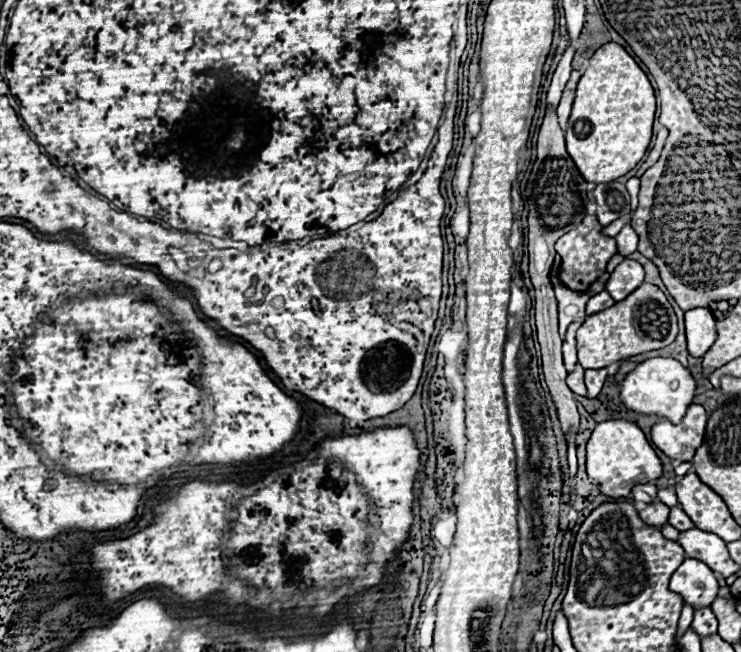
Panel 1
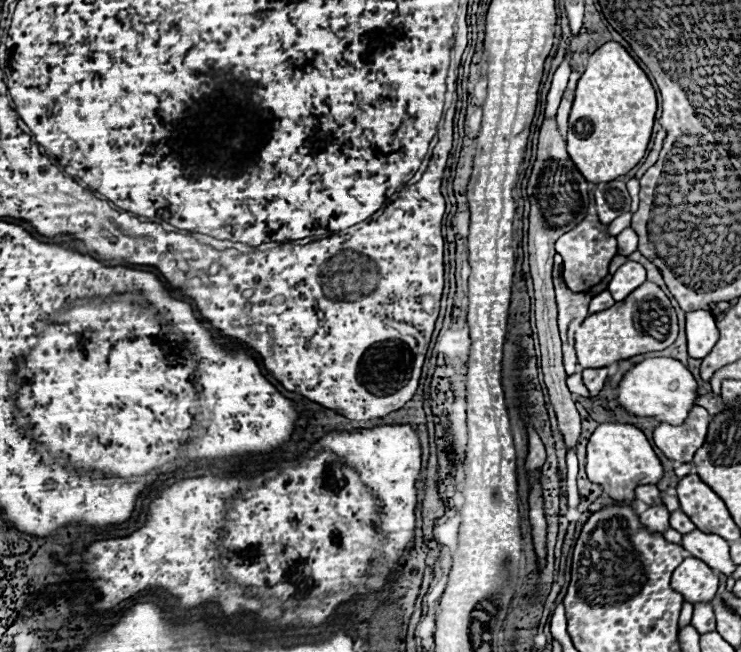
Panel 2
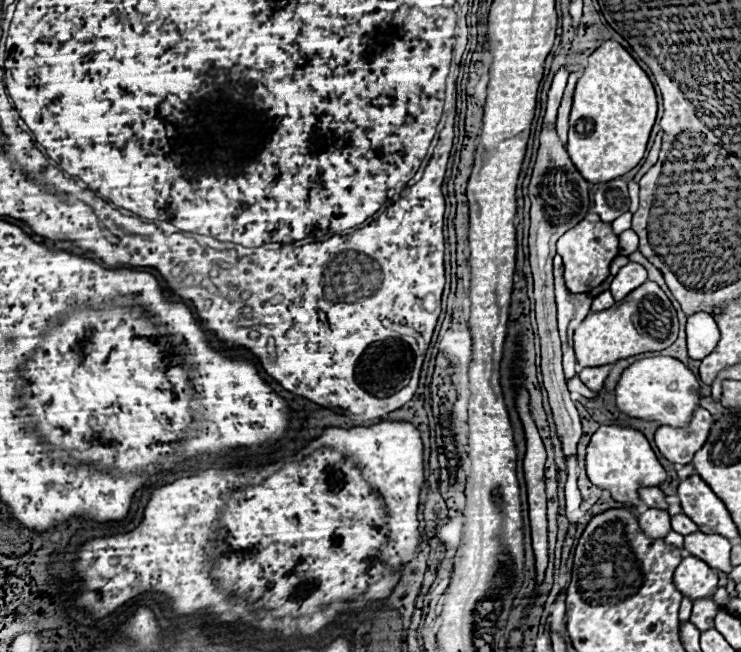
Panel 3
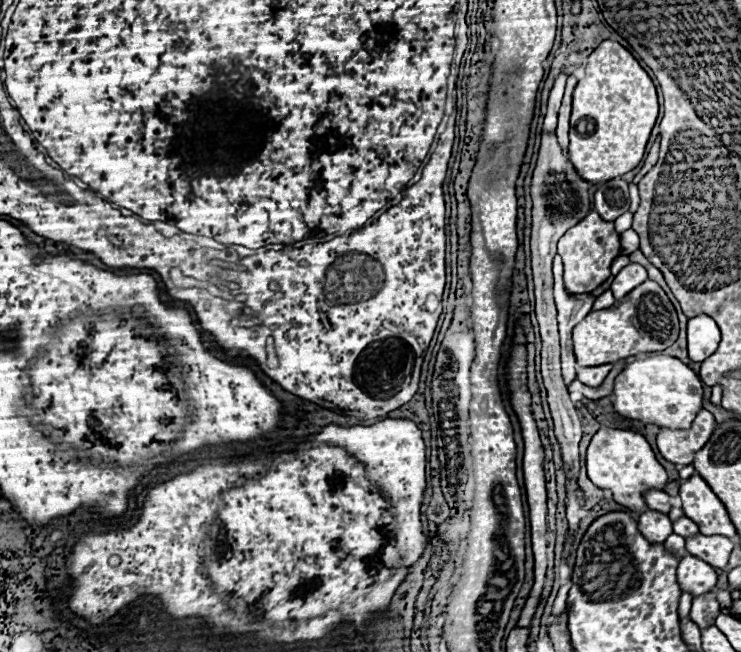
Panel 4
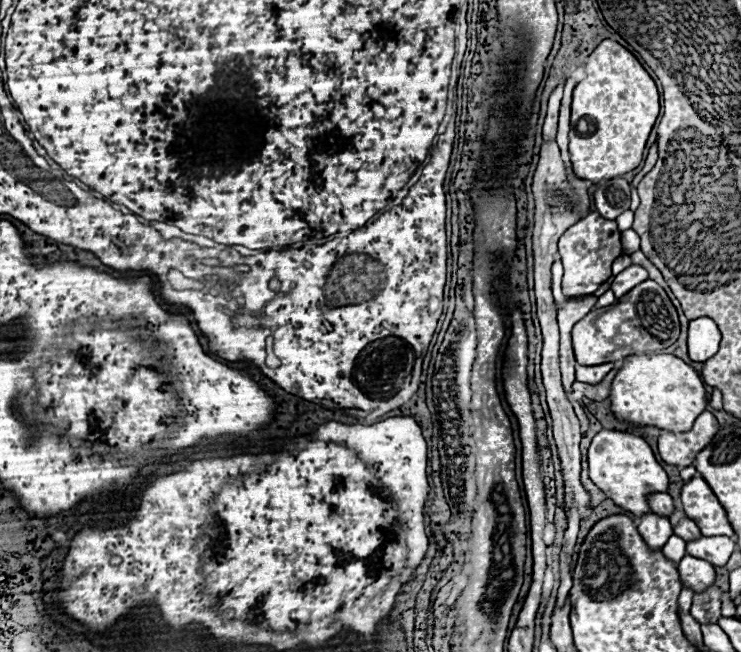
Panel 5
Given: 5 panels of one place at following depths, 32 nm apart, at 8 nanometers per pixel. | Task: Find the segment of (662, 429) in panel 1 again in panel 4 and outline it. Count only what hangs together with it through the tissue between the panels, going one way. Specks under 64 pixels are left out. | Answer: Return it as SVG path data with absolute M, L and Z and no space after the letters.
M700 410L688 430L670 430L660 428L656 436L656 444L660 454L672 464L692 464L694 454L704 448L710 434L716 428L716 420L708 410Z

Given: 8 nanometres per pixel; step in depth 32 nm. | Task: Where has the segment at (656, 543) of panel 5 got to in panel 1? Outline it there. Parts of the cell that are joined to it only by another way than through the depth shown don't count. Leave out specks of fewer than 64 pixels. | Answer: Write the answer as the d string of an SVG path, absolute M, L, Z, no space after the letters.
M662 502L648 504L648 506L640 512L640 518L642 518L646 524L650 524L650 526L662 528L662 526L668 522L668 506L662 504Z

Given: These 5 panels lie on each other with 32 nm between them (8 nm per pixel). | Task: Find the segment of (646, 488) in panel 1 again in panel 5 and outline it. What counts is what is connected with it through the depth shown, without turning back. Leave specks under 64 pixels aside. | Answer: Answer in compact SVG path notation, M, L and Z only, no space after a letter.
M652 492L648 496L648 504L650 504L650 510L652 512L658 512L660 516L670 516L674 512L674 504L672 504L672 498L670 494L666 492Z

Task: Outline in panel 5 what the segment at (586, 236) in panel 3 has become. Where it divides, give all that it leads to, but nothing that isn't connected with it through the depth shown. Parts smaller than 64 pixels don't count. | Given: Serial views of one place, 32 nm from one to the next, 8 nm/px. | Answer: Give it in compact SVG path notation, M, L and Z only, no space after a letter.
M590 212L586 218L578 220L562 234L558 242L558 252L564 264L564 278L562 278L564 294L568 298L592 294L594 290L598 290L602 282L606 282L612 276L610 266L622 254L620 232L616 228L616 222L604 220L598 212Z

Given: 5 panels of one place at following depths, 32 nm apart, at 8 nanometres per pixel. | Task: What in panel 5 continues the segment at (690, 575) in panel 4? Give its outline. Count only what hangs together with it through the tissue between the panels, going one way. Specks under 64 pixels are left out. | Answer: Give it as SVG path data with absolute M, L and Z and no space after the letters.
M686 554L680 564L678 564L678 576L684 588L690 588L694 594L704 592L706 588L714 586L716 580L716 572L714 566L706 560L694 558L690 554Z

